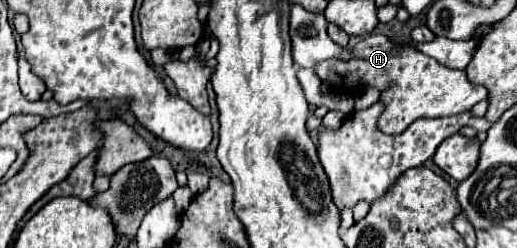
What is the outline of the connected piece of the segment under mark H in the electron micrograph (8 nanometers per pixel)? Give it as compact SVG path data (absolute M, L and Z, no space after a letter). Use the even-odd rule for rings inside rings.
M370 34L348 50L352 54L350 60L322 60L314 64L312 70L322 82L328 82L334 90L344 94L360 92L360 88L378 88L380 102L384 104L384 112L378 118L378 130L384 134L402 134L418 118L440 118L468 112L488 94L484 86L472 84L464 70L446 68L410 44L392 42L384 34Z

